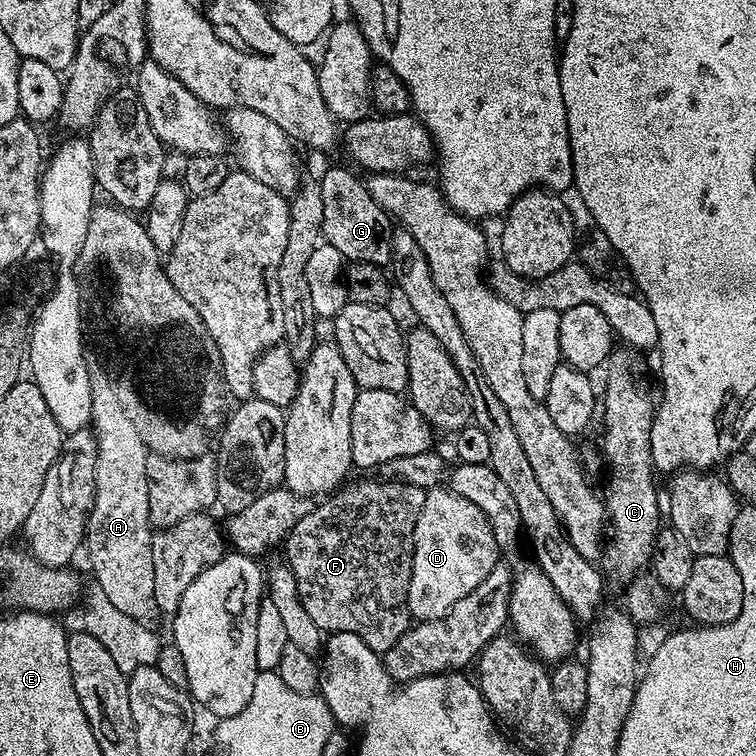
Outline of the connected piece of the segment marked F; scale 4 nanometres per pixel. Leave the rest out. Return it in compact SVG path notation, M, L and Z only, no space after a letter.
M387 478L388 480L360 480L357 484L348 482L339 490L331 493L327 498L321 499L319 503L313 507L310 514L306 514L306 518L302 518L294 526L294 530L290 530L287 540L283 541L282 549L286 555L286 563L290 566L290 570L294 574L294 579L298 584L298 594L300 595L302 606L305 612L310 614L314 624L320 628L324 634L334 632L349 632L350 634L358 634L358 638L362 638L362 642L366 642L366 646L370 646L370 650L383 654L386 650L390 650L390 646L394 646L394 642L398 642L398 638L402 638L402 634L410 626L410 617L408 615L408 591L410 590L410 578L412 577L412 555L414 554L414 530L418 526L418 514L424 505L425 489L418 486L410 486L405 480L397 480L395 478Z

